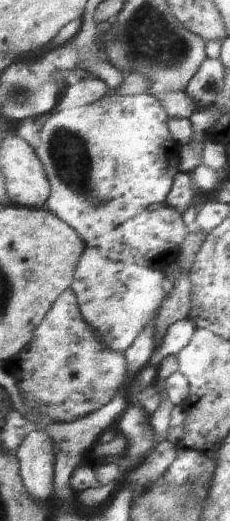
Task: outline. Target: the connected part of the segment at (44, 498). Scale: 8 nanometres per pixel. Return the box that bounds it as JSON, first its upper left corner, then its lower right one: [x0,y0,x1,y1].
[16,430,53,503]

